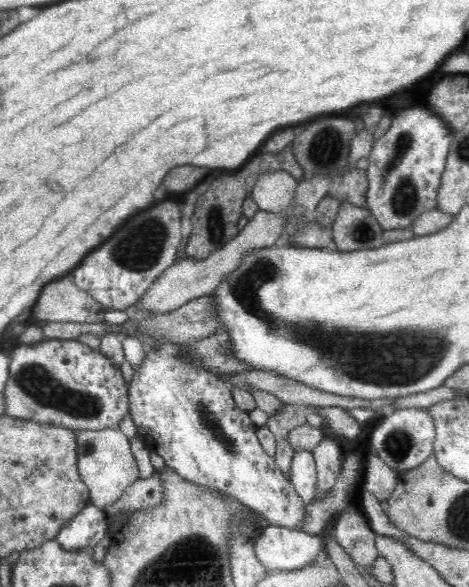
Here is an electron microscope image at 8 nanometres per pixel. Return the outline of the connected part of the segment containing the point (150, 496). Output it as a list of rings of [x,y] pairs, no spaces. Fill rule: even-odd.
[[[155,471],[150,478],[134,481],[115,504],[103,508],[109,520],[108,530],[110,531],[115,521],[120,518],[121,512],[126,512],[130,518],[134,512],[161,504],[164,498],[165,490],[161,487],[160,472]]]

